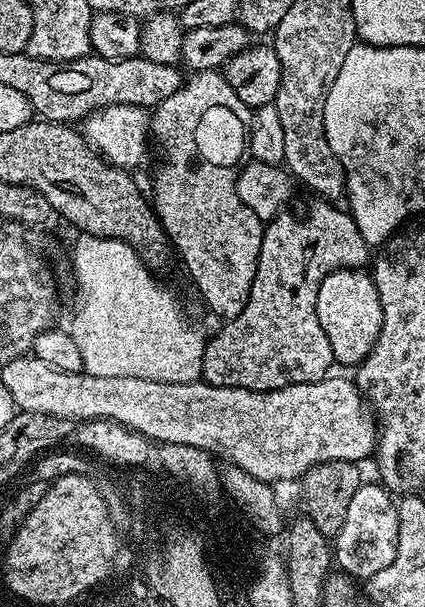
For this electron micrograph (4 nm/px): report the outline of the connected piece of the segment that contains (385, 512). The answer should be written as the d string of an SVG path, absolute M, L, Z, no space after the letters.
M361 483L360 489L350 498L350 506L346 509L346 522L342 522L342 530L334 537L334 560L339 571L366 582L378 570L390 566L394 562L394 554L398 550L398 522L400 513L397 505L392 504L393 497L379 483Z

